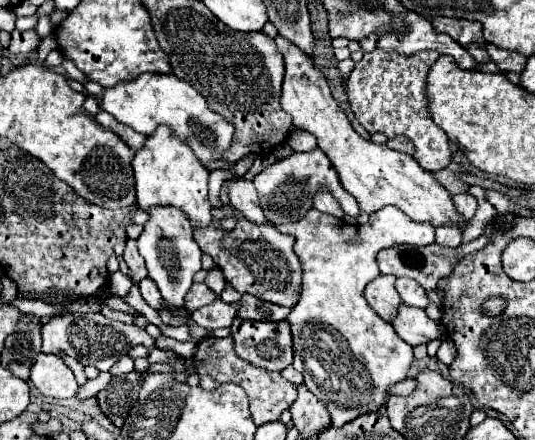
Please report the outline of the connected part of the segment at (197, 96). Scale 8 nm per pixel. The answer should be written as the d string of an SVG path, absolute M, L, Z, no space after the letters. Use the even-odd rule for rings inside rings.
M143 73L133 81L121 81L115 87L103 89L101 109L143 135L151 135L159 125L171 127L171 131L185 141L201 161L221 159L221 153L227 151L233 139L231 123L215 115L203 95L173 73Z

